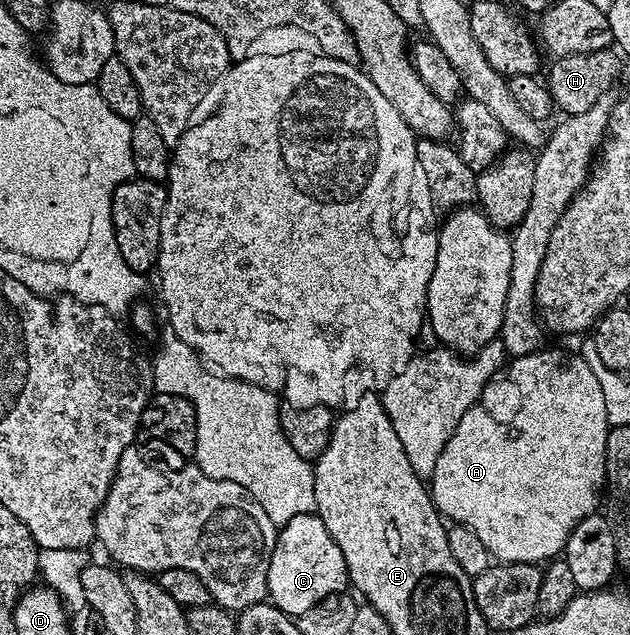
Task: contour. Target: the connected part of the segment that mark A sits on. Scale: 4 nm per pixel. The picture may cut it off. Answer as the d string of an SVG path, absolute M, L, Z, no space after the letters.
M546 347L536 353L515 357L503 365L491 381L486 382L484 391L478 396L478 401L466 412L464 419L460 419L452 439L448 439L440 459L437 460L434 474L429 480L430 498L434 500L434 506L447 522L460 525L463 529L471 529L476 539L484 543L484 547L495 562L512 564L549 562L565 550L568 535L576 525L589 513L599 508L606 483L606 440L611 428L600 379L596 379L585 356L577 357L574 353L561 353L558 349Z

